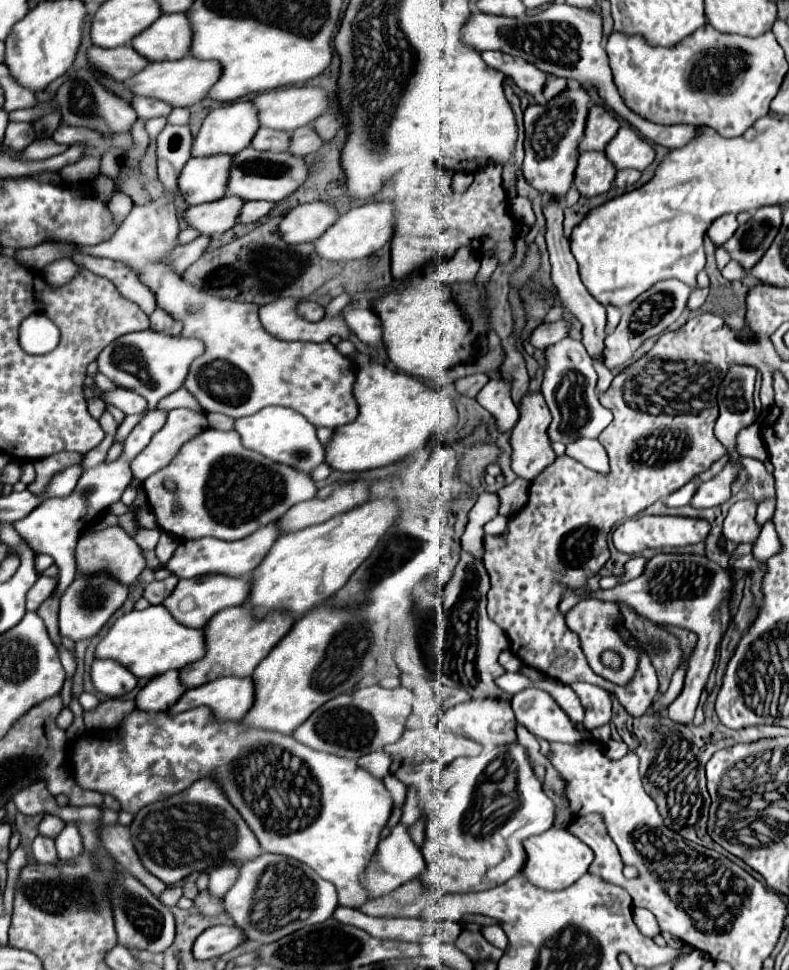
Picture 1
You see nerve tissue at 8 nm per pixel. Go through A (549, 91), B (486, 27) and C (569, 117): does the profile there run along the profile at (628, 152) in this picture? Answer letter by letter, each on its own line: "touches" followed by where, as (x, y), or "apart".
A: apart
B: touches (639, 133)
C: apart

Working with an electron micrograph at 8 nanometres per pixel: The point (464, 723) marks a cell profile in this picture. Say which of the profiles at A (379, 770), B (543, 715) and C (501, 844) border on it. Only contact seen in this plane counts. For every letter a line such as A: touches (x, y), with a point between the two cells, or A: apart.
A: apart
B: touches (513, 713)
C: touches (500, 746)

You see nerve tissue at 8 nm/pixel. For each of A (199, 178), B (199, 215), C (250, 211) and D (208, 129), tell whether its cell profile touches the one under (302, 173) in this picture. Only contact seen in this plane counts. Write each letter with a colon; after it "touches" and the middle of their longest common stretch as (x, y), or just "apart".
A: touches (229, 174)
B: touches (237, 196)
C: touches (261, 200)
D: touches (241, 149)

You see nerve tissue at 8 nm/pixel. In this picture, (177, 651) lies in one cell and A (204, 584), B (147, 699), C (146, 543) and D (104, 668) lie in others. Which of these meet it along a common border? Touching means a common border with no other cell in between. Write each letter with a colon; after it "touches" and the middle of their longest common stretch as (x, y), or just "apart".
A: touches (178, 620)
B: touches (164, 672)
C: apart
D: touches (120, 663)

